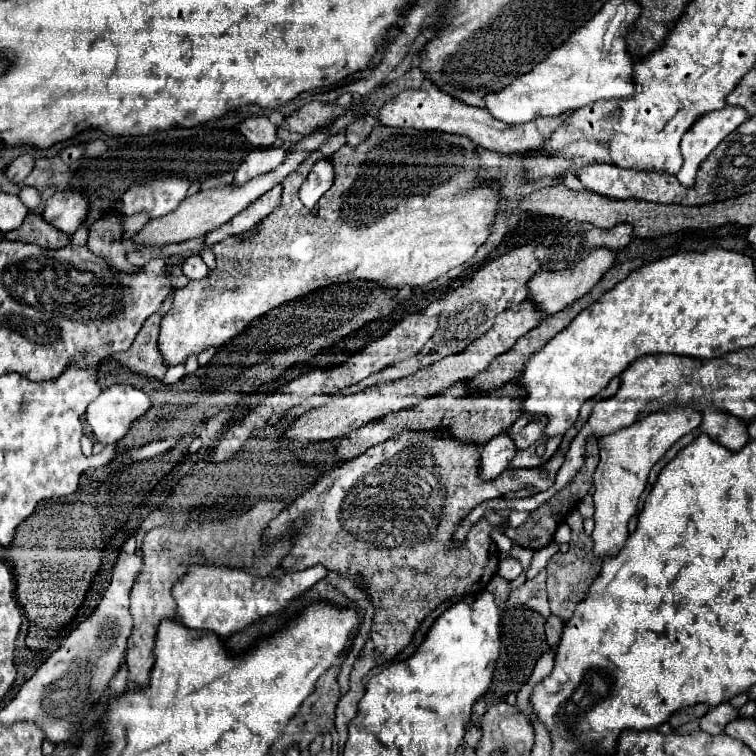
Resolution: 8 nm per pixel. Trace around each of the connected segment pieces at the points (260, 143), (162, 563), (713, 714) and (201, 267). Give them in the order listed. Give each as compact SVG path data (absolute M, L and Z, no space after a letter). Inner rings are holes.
M249 116L239 126L241 134L257 148L269 148L277 140L277 126L265 116Z
M259 500L249 512L241 514L239 518L227 520L227 522L191 522L183 532L177 532L175 528L163 526L155 528L145 534L141 542L143 552L143 572L139 574L133 590L131 590L131 614L135 620L133 634L129 636L129 648L127 648L127 668L129 668L129 682L135 688L143 688L149 684L149 672L155 664L153 648L155 648L155 634L161 624L161 620L177 620L177 604L171 596L171 586L181 580L181 576L187 572L193 564L215 564L215 566L231 566L231 568L243 568L253 576L267 576L277 568L277 564L285 558L285 554L291 548L291 542L273 542L267 550L261 546L261 534L287 504L277 500Z
M721 704L717 708L711 708L703 718L701 718L701 730L709 732L709 734L723 734L727 722L737 718L737 710L731 704Z
M189 256L183 264L181 264L181 272L189 278L189 280L201 280L207 276L209 268L207 264L203 262L201 256Z

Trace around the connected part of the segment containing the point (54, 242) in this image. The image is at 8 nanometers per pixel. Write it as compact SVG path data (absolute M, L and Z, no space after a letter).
M29 212L25 216L25 222L17 230L5 234L5 240L29 242L29 244L37 244L37 246L43 246L43 248L51 248L51 250L65 248L71 242L69 234L57 230L55 226L45 222L41 218L41 214L35 214L35 212Z

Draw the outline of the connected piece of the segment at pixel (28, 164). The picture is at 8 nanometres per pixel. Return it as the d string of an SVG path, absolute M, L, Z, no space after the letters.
M21 154L19 158L15 158L9 168L5 170L5 176L15 182L15 184L21 184L33 170L33 158L29 154Z

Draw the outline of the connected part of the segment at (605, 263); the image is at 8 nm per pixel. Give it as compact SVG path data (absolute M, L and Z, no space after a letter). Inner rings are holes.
M597 248L597 250L591 250L591 254L585 260L581 260L575 268L561 270L561 272L543 270L527 282L527 300L531 300L535 304L535 308L541 310L545 316L557 314L563 308L567 308L569 304L573 304L575 300L579 300L581 296L585 296L601 280L601 276L613 266L613 262L615 262L615 254L611 250Z

